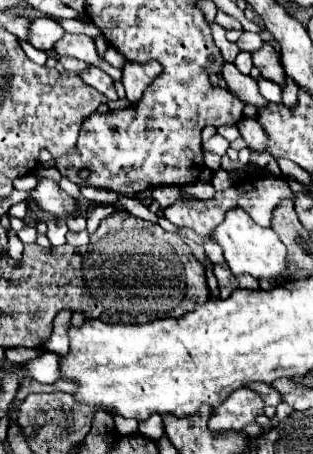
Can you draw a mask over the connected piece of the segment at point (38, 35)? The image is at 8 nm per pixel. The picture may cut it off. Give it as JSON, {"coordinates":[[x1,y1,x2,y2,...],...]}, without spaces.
{"coordinates":[[44,16,44,18,36,18,32,20,30,26,30,44,38,50,44,52,52,52,54,44,64,36,64,28,60,26,58,20]]}

